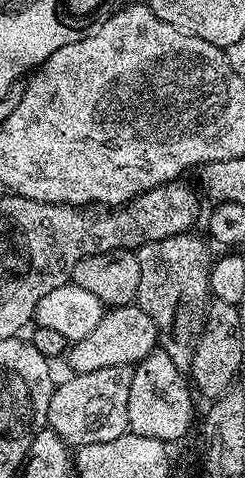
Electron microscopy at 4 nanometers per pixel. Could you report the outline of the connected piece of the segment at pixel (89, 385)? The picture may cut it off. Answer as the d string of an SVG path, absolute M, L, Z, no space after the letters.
M130 364L105 366L105 370L89 370L68 375L68 380L59 380L49 398L47 427L52 428L72 449L78 450L84 444L113 442L129 431L129 388L133 386L133 368Z

